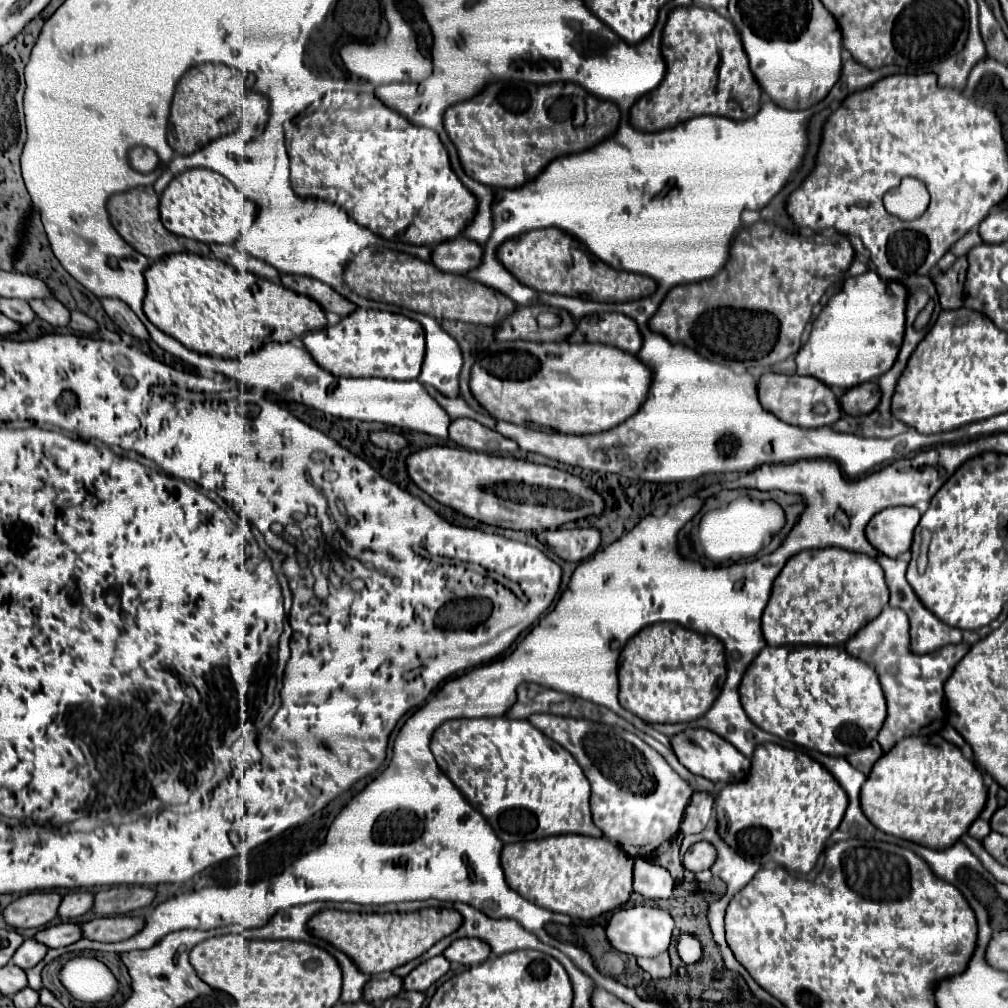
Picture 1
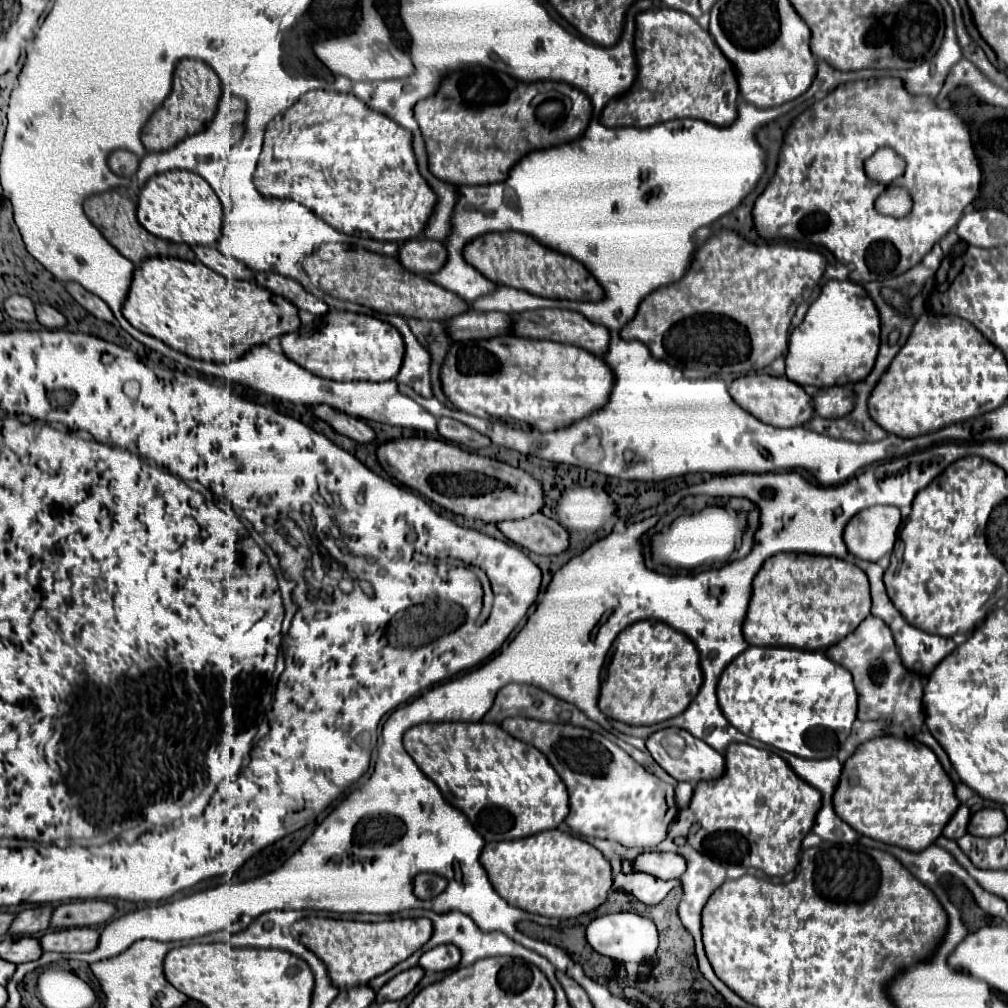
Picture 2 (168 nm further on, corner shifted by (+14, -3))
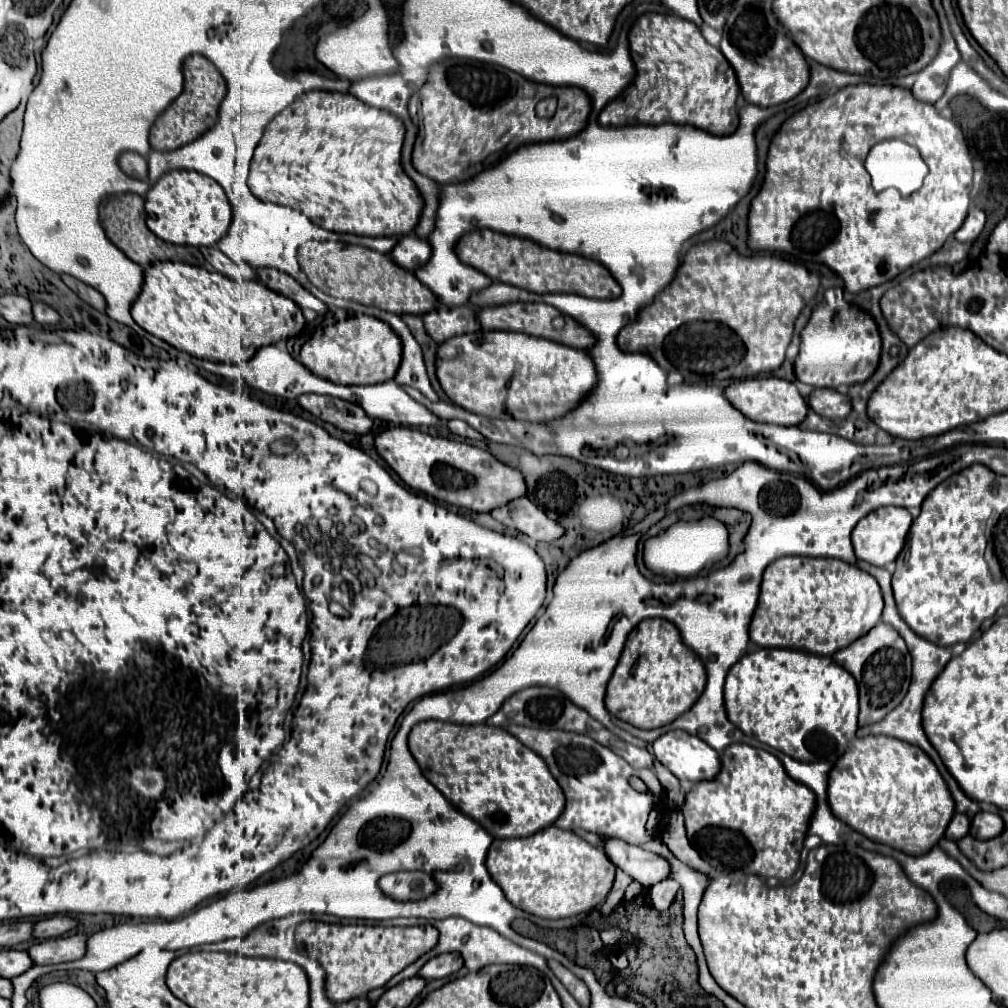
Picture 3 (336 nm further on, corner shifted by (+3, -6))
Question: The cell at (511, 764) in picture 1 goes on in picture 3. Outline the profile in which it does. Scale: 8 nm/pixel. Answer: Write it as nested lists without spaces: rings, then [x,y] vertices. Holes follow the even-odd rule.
[[[426,720],[412,728],[410,752],[422,768],[422,774],[464,814],[474,818],[480,826],[484,826],[494,838],[526,838],[532,836],[556,822],[556,818],[564,812],[564,792],[546,762],[534,754],[528,746],[516,740],[510,732],[498,726],[488,724],[450,724],[440,720]]]

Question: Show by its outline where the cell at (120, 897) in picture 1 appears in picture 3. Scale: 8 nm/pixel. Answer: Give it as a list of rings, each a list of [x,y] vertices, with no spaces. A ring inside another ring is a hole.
[[[56,914],[56,916],[48,916],[36,922],[34,926],[34,938],[38,940],[46,940],[46,938],[56,938],[62,936],[70,930],[74,930],[80,922],[76,918],[64,916],[64,914]]]

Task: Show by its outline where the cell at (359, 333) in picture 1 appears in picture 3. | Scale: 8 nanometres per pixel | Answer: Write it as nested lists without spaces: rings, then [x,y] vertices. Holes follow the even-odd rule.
[[[336,310],[326,316],[316,318],[314,322],[306,324],[306,328],[292,336],[288,340],[288,354],[302,362],[308,370],[312,370],[316,376],[326,378],[336,384],[380,384],[388,382],[394,378],[396,370],[400,368],[402,362],[402,340],[398,334],[382,320],[366,314],[356,314],[356,312],[346,312],[346,310]]]

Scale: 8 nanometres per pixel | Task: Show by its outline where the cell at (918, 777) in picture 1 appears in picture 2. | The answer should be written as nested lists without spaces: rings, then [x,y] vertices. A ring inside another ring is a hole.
[[[891,735],[873,737],[861,743],[855,753],[843,763],[843,773],[833,793],[835,813],[857,833],[867,835],[875,841],[897,845],[907,851],[923,851],[925,847],[929,847],[941,835],[957,805],[959,799],[955,795],[955,787],[937,761],[935,753],[917,739],[899,739]]]

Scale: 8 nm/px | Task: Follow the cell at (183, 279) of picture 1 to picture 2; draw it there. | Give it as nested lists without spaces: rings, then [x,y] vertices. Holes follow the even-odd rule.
[[[149,257],[135,269],[129,295],[123,303],[123,317],[135,329],[161,339],[169,347],[189,357],[217,363],[239,359],[245,351],[249,351],[249,347],[269,343],[273,337],[281,337],[299,329],[297,307],[293,307],[293,303],[281,295],[273,295],[255,281],[227,281],[223,275],[213,273],[203,263],[191,263],[173,257]]]

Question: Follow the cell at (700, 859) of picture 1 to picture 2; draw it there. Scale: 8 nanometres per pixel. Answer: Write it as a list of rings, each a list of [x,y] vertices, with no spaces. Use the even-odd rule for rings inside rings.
[[[643,851],[631,861],[633,871],[649,873],[657,879],[679,879],[685,871],[685,859],[677,853]]]

